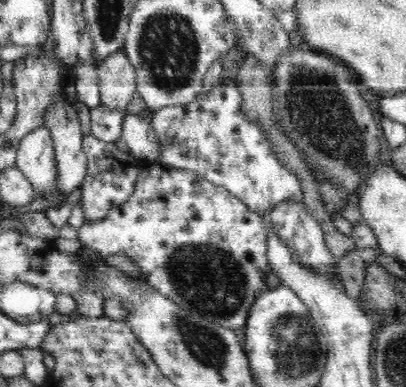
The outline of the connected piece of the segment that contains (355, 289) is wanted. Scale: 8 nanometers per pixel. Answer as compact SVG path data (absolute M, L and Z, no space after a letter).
M378 246L373 248L354 248L348 254L342 254L337 259L338 273L343 280L347 295L355 301L364 294L364 278L366 267L373 263L383 250Z

